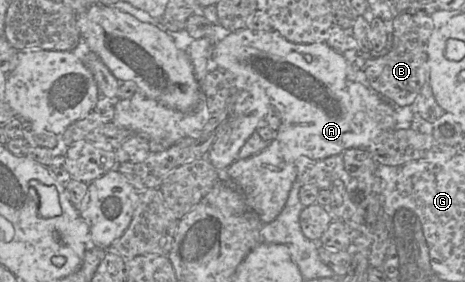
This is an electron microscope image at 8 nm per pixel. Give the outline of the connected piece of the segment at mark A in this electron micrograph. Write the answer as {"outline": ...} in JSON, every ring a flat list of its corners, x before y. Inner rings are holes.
{"outline":[[244,28,223,33,213,45,211,59,217,68,227,73,227,79,232,84,258,84,281,113,281,125,268,146,254,156,237,159,225,171,264,224,276,219,284,208,302,161,322,160,350,148,367,149,380,134,396,129,395,106,360,82,347,59,326,42,298,44,288,41,274,30]]}

